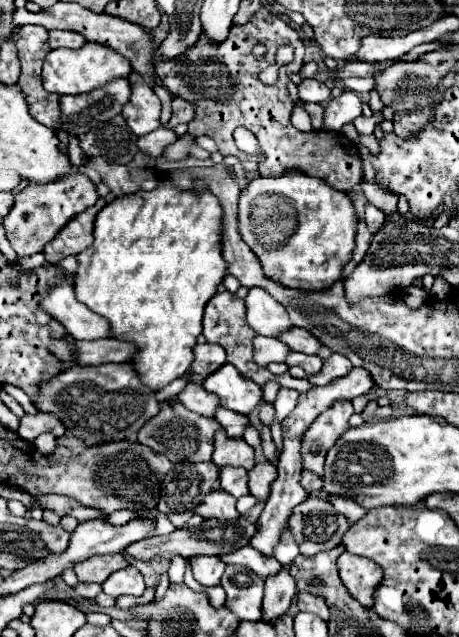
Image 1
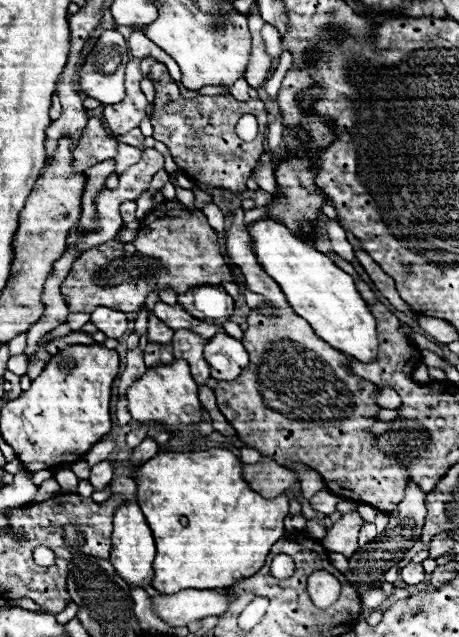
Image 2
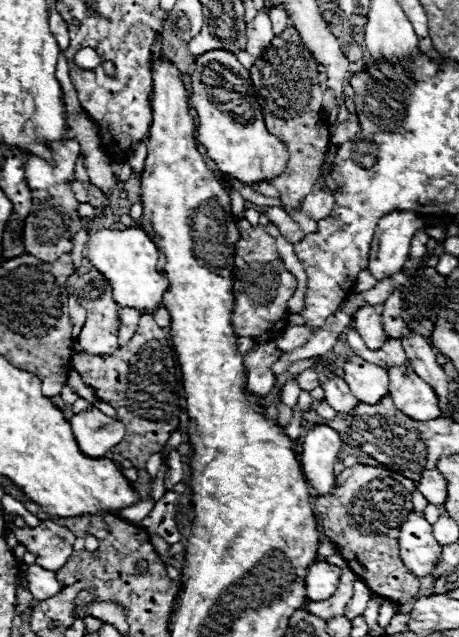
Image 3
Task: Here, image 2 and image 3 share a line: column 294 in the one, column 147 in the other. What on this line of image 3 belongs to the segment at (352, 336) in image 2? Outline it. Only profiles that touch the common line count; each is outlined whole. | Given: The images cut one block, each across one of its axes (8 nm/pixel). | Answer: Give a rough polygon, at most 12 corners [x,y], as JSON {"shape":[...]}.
{"shape":[[142,228],[98,230],[88,260],[120,306],[154,312],[170,282]]}

